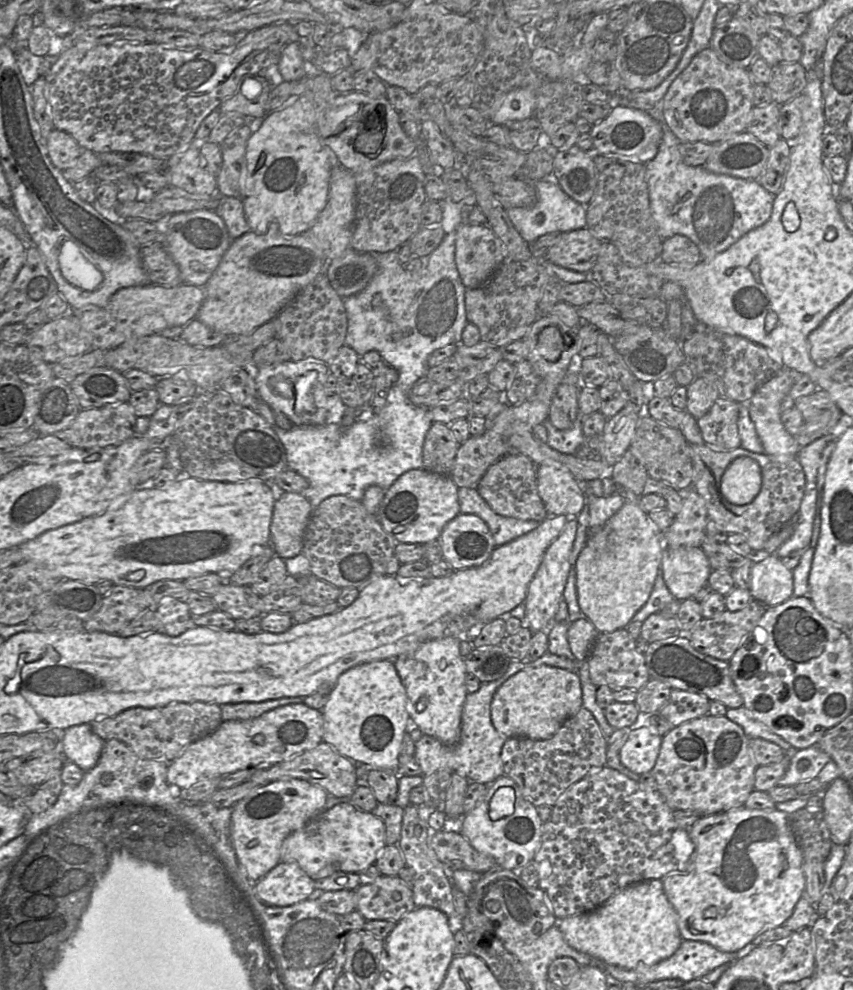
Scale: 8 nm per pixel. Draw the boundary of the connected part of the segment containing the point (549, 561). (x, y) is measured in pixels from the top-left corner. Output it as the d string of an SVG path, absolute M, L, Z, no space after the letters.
M569 519L560 535L550 544L544 553L541 564L529 583L525 598L524 624L533 632L547 631L554 623L558 606L563 599L563 592L570 571L570 555L577 533L577 520Z

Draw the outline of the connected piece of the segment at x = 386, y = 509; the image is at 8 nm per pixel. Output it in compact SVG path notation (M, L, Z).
M421 468L405 472L386 490L376 516L396 543L426 544L438 539L446 524L458 514L458 487L450 475Z

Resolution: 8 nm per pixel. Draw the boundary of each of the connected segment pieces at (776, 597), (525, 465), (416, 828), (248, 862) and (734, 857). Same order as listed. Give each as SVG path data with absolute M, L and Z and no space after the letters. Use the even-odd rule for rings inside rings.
M775 554L758 555L751 570L750 594L766 607L793 597L793 573Z
M507 454L487 469L478 482L476 490L498 515L542 522L549 514L538 493L537 467L538 465L524 454Z
M412 804L406 806L397 846L404 857L405 867L409 867L414 871L413 902L416 908L431 907L443 912L448 918L450 928L452 924L455 924L457 915L452 896L452 884L445 875L442 863L430 847L431 833L428 822L419 815L418 807Z
M286 779L256 787L232 807L231 840L237 860L250 881L259 881L279 864L283 841L325 810L328 796L318 785Z
M745 807L702 816L689 829L695 851L687 867L662 879L664 893L677 913L683 940L707 942L723 952L735 952L767 930L784 925L803 895L806 879L803 856L788 825L788 814L780 810Z

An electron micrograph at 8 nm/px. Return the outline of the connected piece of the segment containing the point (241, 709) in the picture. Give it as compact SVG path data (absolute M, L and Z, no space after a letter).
M285 697L263 702L243 702L221 705L221 719L225 721L244 721L254 719L281 706L304 703L305 697Z

